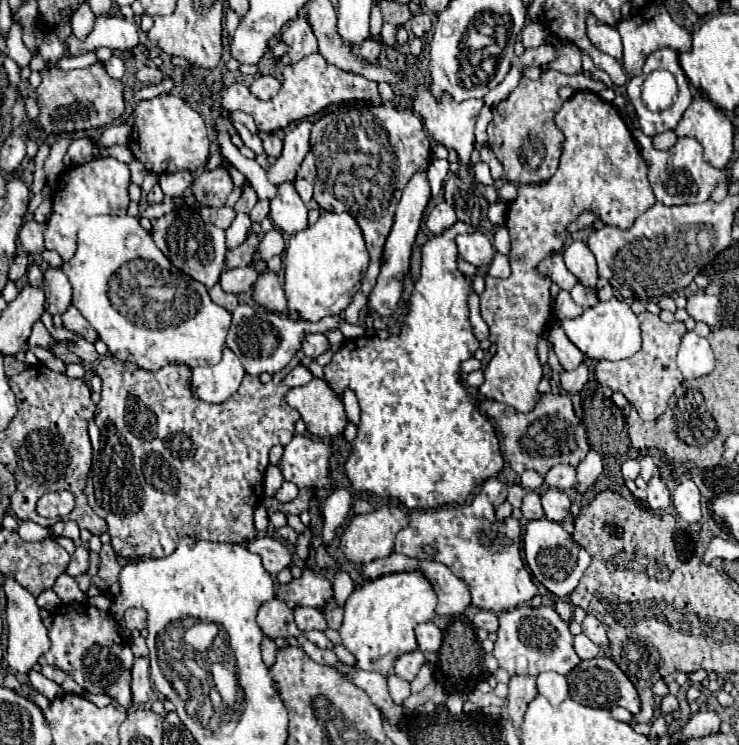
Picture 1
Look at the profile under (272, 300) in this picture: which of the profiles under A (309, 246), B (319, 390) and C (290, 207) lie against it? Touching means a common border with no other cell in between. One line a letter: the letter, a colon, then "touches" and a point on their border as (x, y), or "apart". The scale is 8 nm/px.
A: touches (286, 300)
B: apart
C: apart

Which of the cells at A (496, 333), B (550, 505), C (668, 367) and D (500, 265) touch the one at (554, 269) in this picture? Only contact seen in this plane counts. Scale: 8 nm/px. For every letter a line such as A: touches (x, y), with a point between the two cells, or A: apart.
A: touches (545, 273)
B: apart
C: apart
D: apart

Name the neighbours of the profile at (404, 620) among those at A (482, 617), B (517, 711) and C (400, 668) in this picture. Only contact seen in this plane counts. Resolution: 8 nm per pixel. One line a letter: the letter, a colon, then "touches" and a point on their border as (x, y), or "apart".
A: apart
B: apart
C: touches (400, 656)

